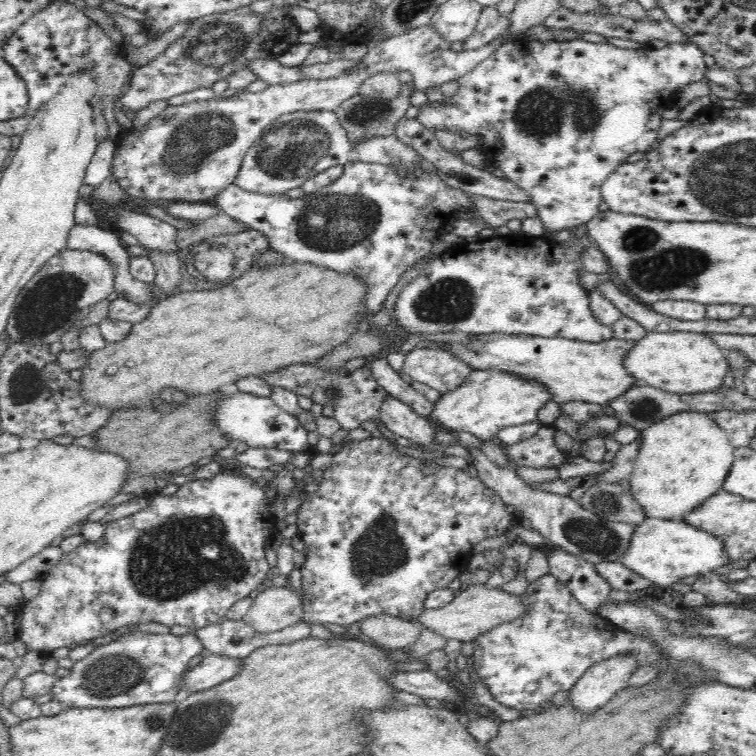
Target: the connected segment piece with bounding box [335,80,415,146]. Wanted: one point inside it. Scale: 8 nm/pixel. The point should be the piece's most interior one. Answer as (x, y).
(362, 117)

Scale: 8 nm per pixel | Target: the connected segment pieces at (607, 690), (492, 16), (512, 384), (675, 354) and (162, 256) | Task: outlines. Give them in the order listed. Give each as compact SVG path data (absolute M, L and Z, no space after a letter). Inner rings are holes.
M634 654L620 655L618 658L598 662L584 673L570 690L568 701L572 703L572 707L576 707L579 714L588 714L588 712L598 710L612 701L612 698L615 698L620 690L628 687L631 674L638 668L638 658Z
M484 7L474 32L462 40L463 50L472 50L490 44L492 40L505 34L510 26L510 16L500 14L496 7Z
M474 369L464 384L446 394L440 394L432 408L432 422L435 426L440 425L456 434L464 431L476 435L480 440L496 440L497 432L507 426L536 421L538 410L550 401L552 395L548 393L548 387L544 383L500 370Z
M658 331L636 340L636 344L632 346L632 350L628 350L628 354L624 356L624 368L640 381L641 384L658 387L666 392L676 394L694 394L705 393L711 390L717 390L722 386L724 377L731 371L730 363L724 350L706 333L697 333L690 331Z
M149 252L150 261L156 269L154 285L158 285L164 292L174 294L175 288L180 284L183 265L177 252Z

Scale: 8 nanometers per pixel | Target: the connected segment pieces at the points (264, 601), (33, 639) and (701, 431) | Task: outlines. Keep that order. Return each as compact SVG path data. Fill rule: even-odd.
M269 584L256 596L242 620L258 632L274 632L302 621L302 616L301 595Z
M284 468L275 473L273 479L268 482L269 488L259 486L256 479L250 477L238 477L237 475L217 473L214 477L206 479L198 479L189 481L178 487L175 493L171 495L156 495L148 498L150 503L146 508L132 515L120 518L118 520L109 521L105 524L104 536L94 542L83 542L78 548L69 553L64 553L60 562L51 568L46 574L41 577L41 591L33 599L25 601L21 610L21 622L17 632L18 638L26 644L28 651L39 651L42 654L51 654L53 650L58 650L64 646L69 647L72 644L84 644L87 640L106 636L106 634L115 631L120 626L128 626L130 624L144 624L146 622L160 622L167 625L169 628L175 624L188 626L190 631L202 628L208 623L217 623L226 619L227 612L242 598L249 597L254 590L260 588L260 584L267 581L270 571L270 564L266 559L266 548L264 543L272 538L280 538L280 531L276 526L277 519L270 512L270 506L290 494L290 490L296 486L296 478L292 473L293 468Z
M684 410L664 418L639 432L640 453L637 455L633 471L629 476L629 491L634 500L644 509L647 517L671 521L680 521L692 510L702 506L702 502L711 498L722 489L722 484L734 462L734 446L728 440L726 432L720 428L708 413Z

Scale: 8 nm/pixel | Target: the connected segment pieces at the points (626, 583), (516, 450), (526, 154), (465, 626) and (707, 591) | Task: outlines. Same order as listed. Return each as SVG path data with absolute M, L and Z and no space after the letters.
M601 560L595 565L595 569L614 590L625 590L634 593L637 590L644 590L652 584L647 578L640 576L632 569L628 569L620 561L608 562Z
M540 426L534 436L522 442L510 445L498 441L498 445L513 465L558 469L565 462L567 454L558 450L554 434L554 426Z
M524 34L522 37L517 37L506 44L500 45L498 50L479 62L474 70L459 78L457 80L459 84L458 92L454 96L444 98L442 103L430 101L428 104L420 106L418 115L415 118L434 134L438 129L446 129L456 134L464 130L470 135L480 135L480 149L487 156L487 161L496 164L501 174L506 176L506 179L508 178L508 180L514 182L521 190L524 190L532 197L531 204L537 210L537 216L544 225L544 231L550 230L543 237L550 241L553 235L560 230L570 230L580 226L580 224L586 224L596 217L596 214L599 212L599 206L603 202L601 187L606 178L616 171L616 166L626 163L626 158L630 154L648 151L650 146L656 142L656 138L658 138L656 134L660 130L661 119L664 118L662 114L664 114L666 106L672 106L674 103L678 89L705 78L707 66L704 63L704 59L702 59L703 53L697 44L690 41L668 43L667 46L660 49L655 49L648 45L645 48L626 49L616 47L608 42L594 43L583 39L540 42L529 40Z
M472 583L466 590L458 591L452 602L440 608L424 609L417 620L422 627L432 629L436 633L448 639L462 642L473 641L480 634L492 630L494 626L500 626L502 622L512 622L526 614L526 607L522 603L522 597L518 594L508 594L500 588L490 588L484 583Z
M710 571L690 581L691 590L700 592L706 597L708 604L730 604L742 601L746 596L728 587L728 583L720 574Z

